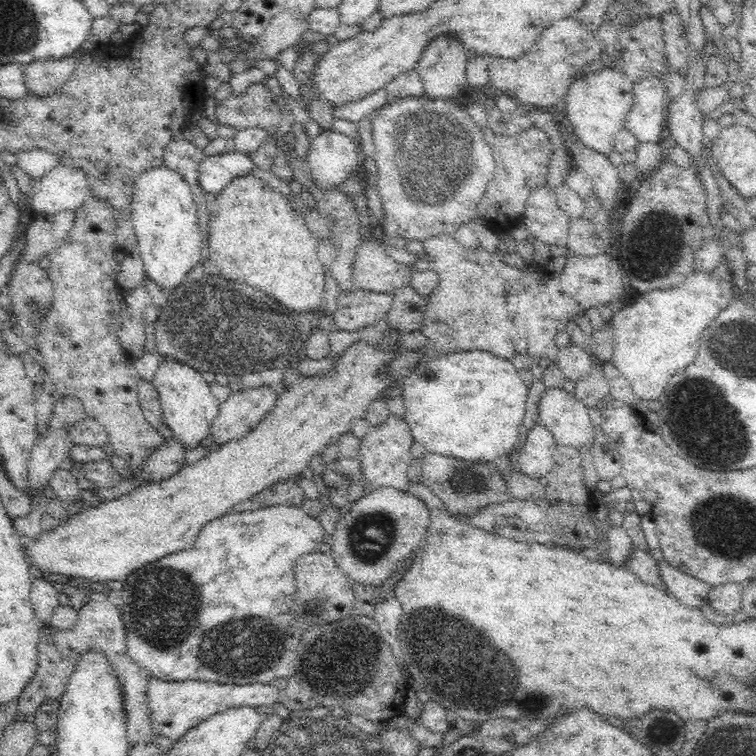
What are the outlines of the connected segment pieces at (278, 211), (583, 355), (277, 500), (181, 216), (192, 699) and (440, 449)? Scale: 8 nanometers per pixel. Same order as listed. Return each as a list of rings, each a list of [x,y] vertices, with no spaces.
[[[250,172],[232,179],[220,192],[206,193],[205,199],[209,212],[209,260],[220,268],[224,278],[246,282],[266,292],[274,300],[282,302],[292,311],[314,312],[322,308],[326,267],[321,264],[316,254],[318,239],[310,232],[304,217],[290,207],[288,198]]]
[[[570,343],[558,349],[556,361],[567,380],[576,382],[588,376],[593,365],[592,351]]]
[[[278,482],[270,488],[258,492],[258,496],[251,496],[234,506],[230,512],[254,511],[259,508],[270,507],[276,504],[290,504],[290,506],[305,507],[304,495],[296,482]]]
[[[165,164],[144,169],[135,180],[131,219],[146,277],[154,279],[156,284],[167,292],[173,291],[174,288],[186,282],[187,273],[199,265],[203,258],[200,254],[202,238],[198,227],[196,203],[194,203],[190,185],[186,183],[184,177]]]
[[[150,677],[146,689],[147,704],[150,711],[150,724],[157,735],[168,737],[178,742],[186,732],[213,714],[224,712],[234,707],[267,706],[275,707],[278,690],[276,686],[262,683],[222,684],[214,681],[185,680],[166,681]]]
[[[468,350],[466,351],[452,351],[445,355],[438,354],[434,358],[429,358],[426,361],[422,361],[419,365],[414,367],[414,370],[404,376],[401,380],[401,392],[402,399],[405,403],[405,421],[410,427],[410,432],[416,442],[420,442],[426,449],[427,453],[436,453],[447,457],[456,459],[468,460],[468,461],[494,461],[503,454],[513,454],[516,442],[520,440],[518,435],[520,432],[520,426],[522,426],[522,420],[526,416],[526,400],[528,394],[528,387],[524,383],[524,379],[520,375],[520,372],[516,372],[516,368],[512,366],[510,359],[503,359],[502,357],[494,356],[494,353],[482,352],[482,350]]]

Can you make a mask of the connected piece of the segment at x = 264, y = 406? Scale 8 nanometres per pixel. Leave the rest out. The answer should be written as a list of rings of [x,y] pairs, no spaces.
[[[269,386],[235,391],[222,404],[220,403],[218,416],[214,418],[214,422],[210,425],[208,442],[223,445],[228,440],[242,438],[254,428],[256,423],[263,419],[263,416],[270,409],[274,408],[280,391],[280,387],[270,388]]]

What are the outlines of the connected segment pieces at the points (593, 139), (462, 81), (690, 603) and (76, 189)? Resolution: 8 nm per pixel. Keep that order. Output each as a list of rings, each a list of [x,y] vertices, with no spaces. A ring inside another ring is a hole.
[[[612,67],[603,68],[594,73],[588,73],[582,78],[574,80],[567,90],[563,107],[566,120],[564,128],[571,138],[582,141],[584,145],[594,151],[608,155],[614,148],[616,135],[624,128],[624,120],[633,105],[633,83],[626,74],[614,70]]]
[[[436,36],[424,50],[415,70],[430,100],[452,98],[466,86],[468,50],[455,36]]]
[[[658,560],[660,577],[668,587],[668,592],[680,604],[688,608],[700,607],[702,604],[709,604],[708,594],[712,587],[690,574],[668,564],[666,561]]]
[[[60,162],[44,176],[33,180],[31,210],[34,214],[54,214],[63,210],[75,211],[90,196],[84,170]]]

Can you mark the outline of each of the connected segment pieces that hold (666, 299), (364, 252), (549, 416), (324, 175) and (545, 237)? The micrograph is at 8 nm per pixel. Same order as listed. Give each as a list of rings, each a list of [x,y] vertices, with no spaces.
[[[720,262],[712,272],[696,272],[683,281],[682,285],[668,290],[652,290],[614,313],[611,331],[613,337],[613,356],[609,358],[622,376],[630,381],[630,386],[638,400],[659,400],[668,386],[668,380],[696,358],[698,340],[706,328],[716,320],[720,311],[725,310],[735,298],[735,284],[728,262]]]
[[[363,235],[352,265],[352,281],[357,289],[391,293],[409,284],[412,274],[411,268],[388,256],[380,242]]]
[[[562,387],[542,392],[537,420],[553,434],[558,445],[591,448],[598,434],[591,423],[589,408]]]
[[[326,129],[310,141],[304,160],[316,188],[338,189],[360,169],[360,146],[351,136]]]
[[[548,184],[530,193],[521,217],[531,238],[546,245],[566,246],[571,218],[559,207]]]

